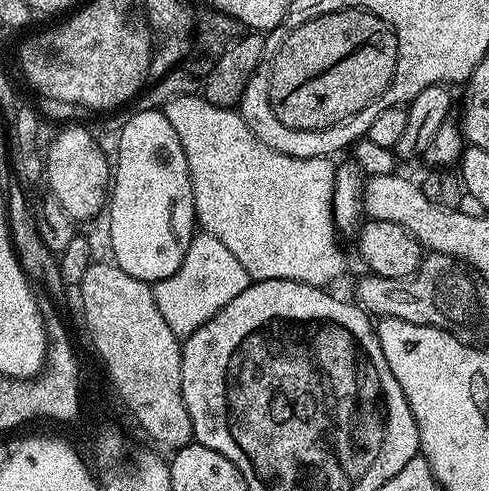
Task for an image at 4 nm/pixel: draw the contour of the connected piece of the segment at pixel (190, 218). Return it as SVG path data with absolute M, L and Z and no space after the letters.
M149 108L146 112L137 112L121 128L121 137L117 140L117 160L115 156L115 171L111 176L111 199L107 204L107 216L109 212L109 244L113 247L112 259L118 268L122 268L131 278L139 278L146 282L156 282L163 278L171 278L175 270L183 262L187 254L187 246L193 240L195 235L195 217L197 211L193 205L193 183L189 177L189 167L187 166L187 154L183 154L183 142L179 142L179 134L175 134L171 122L167 122L164 111Z

